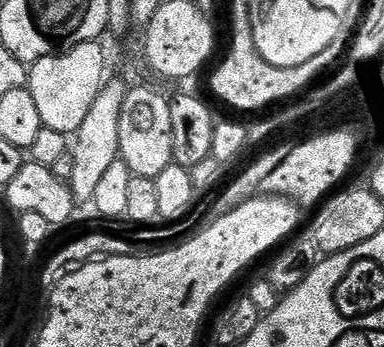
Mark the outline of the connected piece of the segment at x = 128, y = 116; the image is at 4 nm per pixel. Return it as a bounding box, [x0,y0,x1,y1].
[119,87,173,177]

